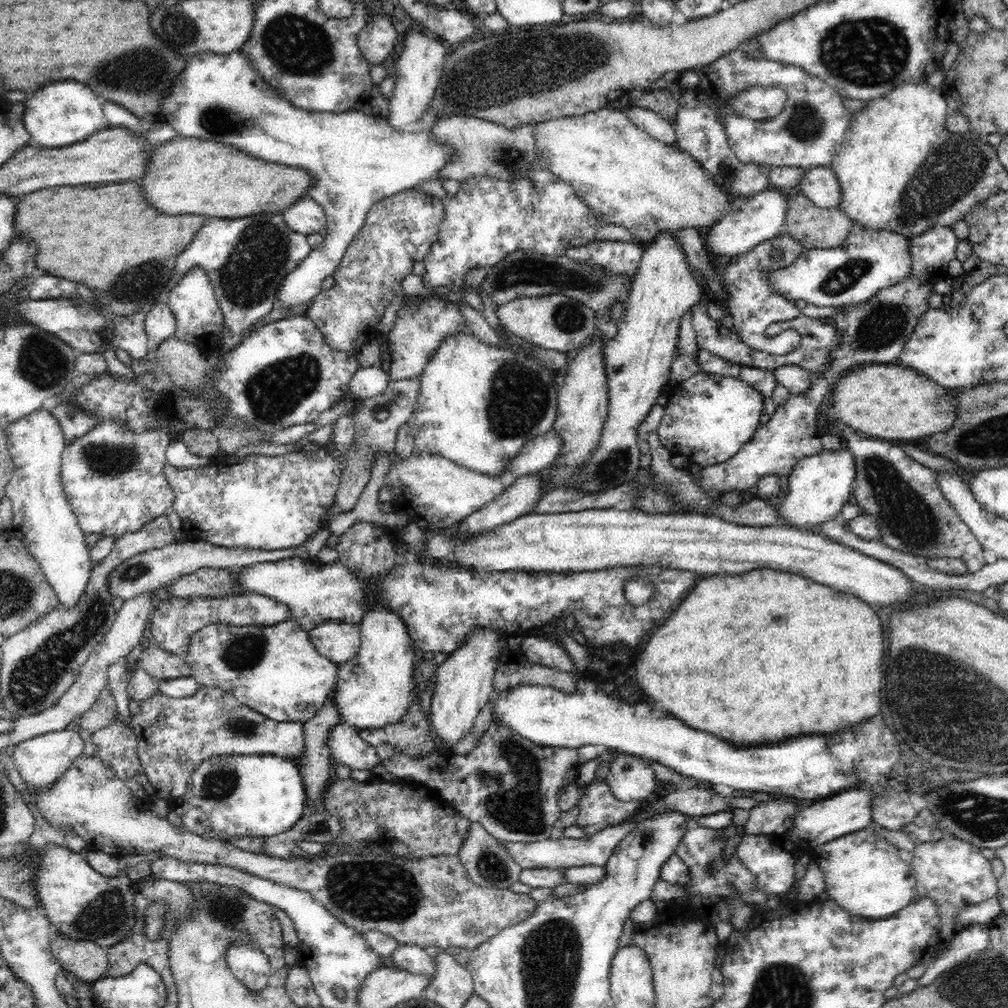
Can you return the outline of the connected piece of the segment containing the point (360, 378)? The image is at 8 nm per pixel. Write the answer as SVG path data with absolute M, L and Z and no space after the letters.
M360 367L348 383L348 390L359 402L363 402L366 398L379 395L390 381L388 373L381 367Z

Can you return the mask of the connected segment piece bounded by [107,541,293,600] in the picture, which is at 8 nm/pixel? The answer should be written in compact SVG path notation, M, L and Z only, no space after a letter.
M186 541L184 544L173 544L164 546L160 549L153 549L141 552L137 556L127 558L122 564L116 566L109 574L107 582L108 590L111 591L113 598L130 600L136 598L144 592L158 590L164 584L184 576L192 574L200 568L241 568L252 566L258 562L276 562L282 558L293 556L292 549L286 550L244 550L244 549L225 549L220 546L209 544L204 541Z

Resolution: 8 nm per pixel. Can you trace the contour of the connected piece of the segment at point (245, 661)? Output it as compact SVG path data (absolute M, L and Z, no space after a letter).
M292 618L272 626L208 624L192 634L182 657L189 666L189 676L194 677L199 685L225 690L236 697L240 704L276 722L308 722L326 700L331 698L339 669L338 664L324 658L316 650L309 631L305 631Z

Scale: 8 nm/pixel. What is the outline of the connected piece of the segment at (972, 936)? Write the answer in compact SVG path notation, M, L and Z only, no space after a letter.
M976 924L958 932L950 942L946 943L945 951L926 964L924 974L918 979L918 986L925 987L932 984L944 971L963 963L972 953L986 949L990 940L990 929L989 925Z

